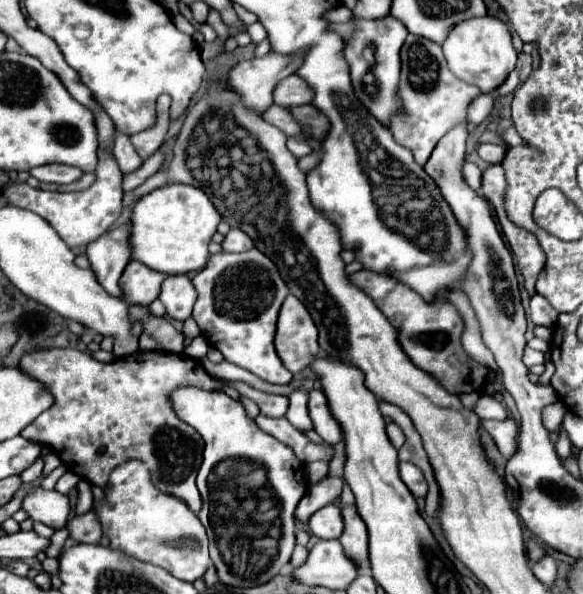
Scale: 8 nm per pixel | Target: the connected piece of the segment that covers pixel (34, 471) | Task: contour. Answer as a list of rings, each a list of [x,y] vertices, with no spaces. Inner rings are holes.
[[[37,458],[37,460],[35,460],[35,464],[33,464],[33,466],[29,466],[29,468],[21,474],[23,482],[31,482],[31,480],[39,478],[39,476],[41,476],[41,470],[43,470],[43,460],[41,460],[41,458]]]

